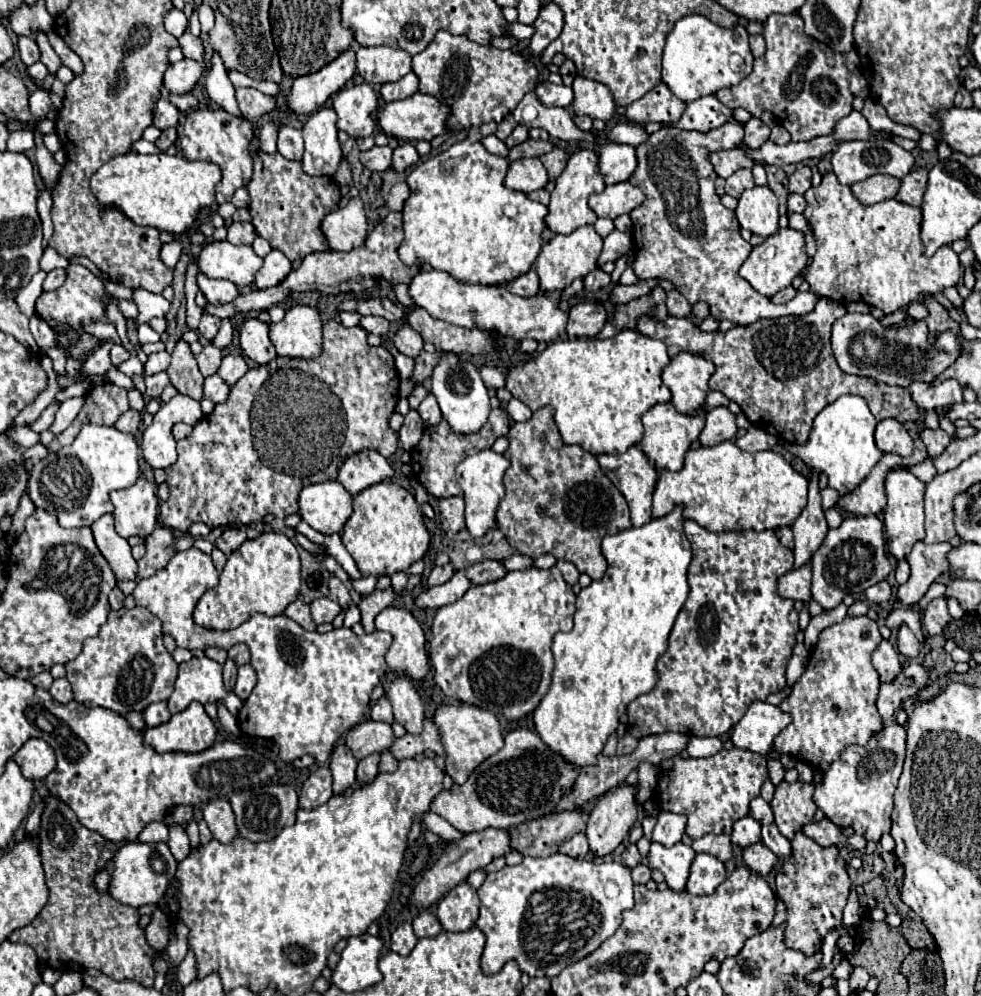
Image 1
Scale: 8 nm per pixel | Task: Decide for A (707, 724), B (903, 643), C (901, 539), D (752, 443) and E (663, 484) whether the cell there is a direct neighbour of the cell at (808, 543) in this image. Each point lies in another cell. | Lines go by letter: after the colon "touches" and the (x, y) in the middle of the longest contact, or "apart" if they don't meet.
A: touches (793, 558)
B: apart
C: apart
D: apart
E: touches (805, 505)

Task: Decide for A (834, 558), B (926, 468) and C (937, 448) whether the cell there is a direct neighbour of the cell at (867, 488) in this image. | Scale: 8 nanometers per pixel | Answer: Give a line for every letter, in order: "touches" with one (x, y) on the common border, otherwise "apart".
A: touches (868, 514)
B: touches (915, 463)
C: touches (924, 444)

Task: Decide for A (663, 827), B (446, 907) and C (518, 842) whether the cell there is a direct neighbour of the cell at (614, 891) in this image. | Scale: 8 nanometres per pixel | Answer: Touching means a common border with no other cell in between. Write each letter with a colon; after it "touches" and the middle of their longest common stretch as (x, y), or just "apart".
A: apart
B: touches (479, 908)
C: touches (540, 857)

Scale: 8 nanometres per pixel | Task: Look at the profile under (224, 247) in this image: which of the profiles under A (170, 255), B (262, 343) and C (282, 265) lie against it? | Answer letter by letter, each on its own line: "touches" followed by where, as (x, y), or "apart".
A: apart
B: apart
C: touches (256, 273)

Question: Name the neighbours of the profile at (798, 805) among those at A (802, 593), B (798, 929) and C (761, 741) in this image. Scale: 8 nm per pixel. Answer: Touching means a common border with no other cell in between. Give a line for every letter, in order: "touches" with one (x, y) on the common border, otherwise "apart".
A: apart
B: touches (795, 833)
C: apart

